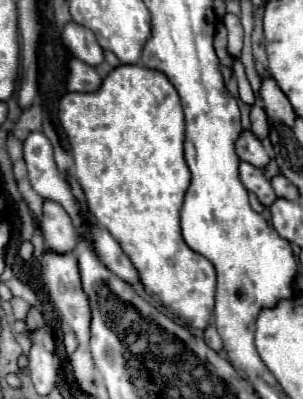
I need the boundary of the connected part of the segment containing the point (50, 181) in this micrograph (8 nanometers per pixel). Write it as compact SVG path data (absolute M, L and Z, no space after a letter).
M41 131L29 133L25 139L25 161L29 169L29 179L33 189L43 197L61 203L67 213L73 219L73 225L79 229L81 219L79 219L79 209L75 203L75 197L71 195L71 189L65 181L65 177L57 171L55 159L53 159L53 149L49 139Z

